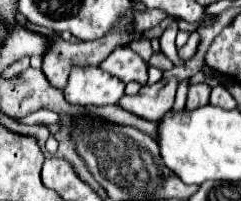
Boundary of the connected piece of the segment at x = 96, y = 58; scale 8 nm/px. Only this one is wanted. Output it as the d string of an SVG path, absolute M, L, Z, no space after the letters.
M117 25L109 35L93 43L85 43L85 41L69 43L63 39L55 39L51 49L43 57L43 73L53 87L63 91L71 67L99 65L113 49L117 49L119 45L131 39L139 39L139 37L141 33L125 33L123 27Z

